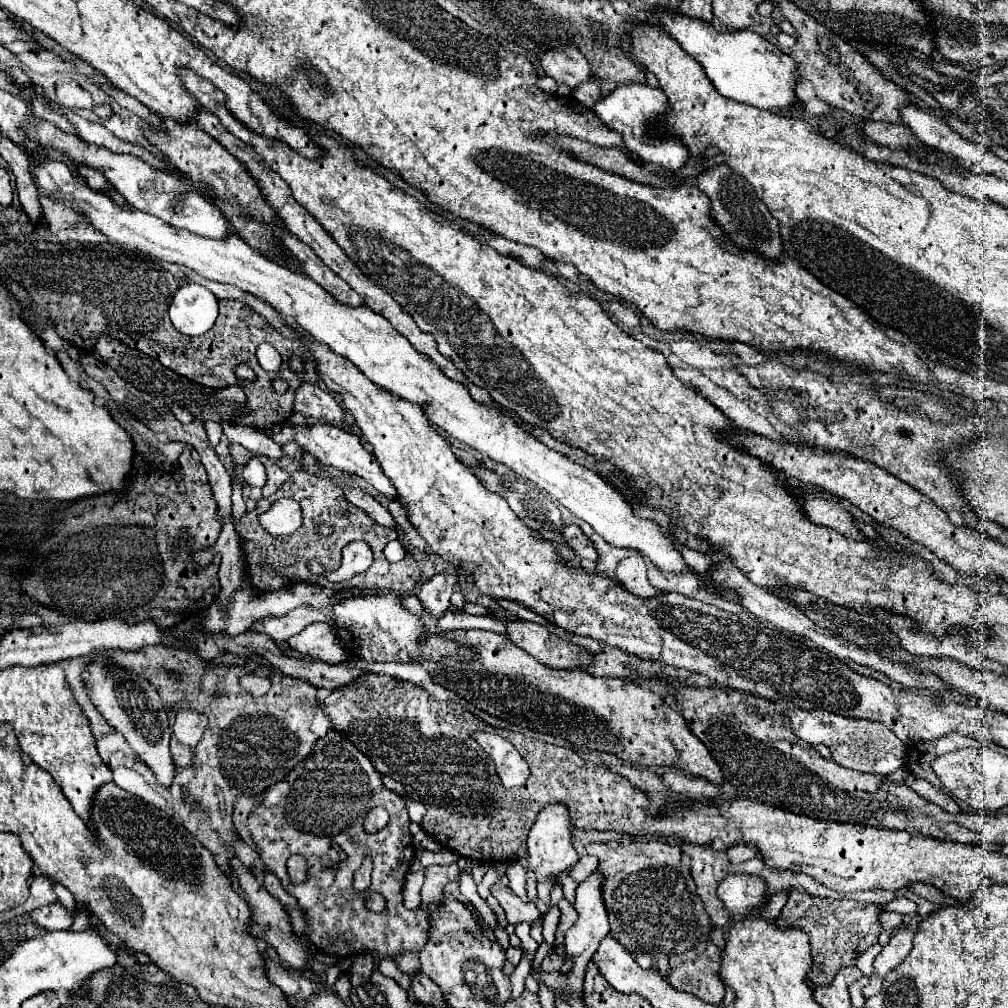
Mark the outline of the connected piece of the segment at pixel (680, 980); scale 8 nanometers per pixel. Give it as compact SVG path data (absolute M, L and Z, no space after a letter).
M700 941L684 955L670 955L668 983L678 991L718 1005L724 999L724 985L718 977L720 953L722 951L712 941Z

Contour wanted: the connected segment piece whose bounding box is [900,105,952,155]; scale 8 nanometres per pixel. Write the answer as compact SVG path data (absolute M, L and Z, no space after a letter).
M908 105L900 111L902 121L910 127L910 131L926 145L942 151L948 155L948 135L952 131L952 127L944 125L942 119L934 117L930 113L930 109L924 107L914 107Z

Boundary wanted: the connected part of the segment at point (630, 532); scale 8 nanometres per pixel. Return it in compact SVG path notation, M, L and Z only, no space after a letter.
M50 157L40 159L40 163L34 167L34 177L38 187L42 187L48 195L74 203L84 213L86 221L90 221L94 229L104 233L108 241L136 245L136 249L142 253L154 255L156 259L164 259L170 263L186 265L206 279L236 285L242 291L248 291L270 303L288 321L294 321L318 343L328 345L334 353L344 355L348 361L352 361L372 383L394 395L400 395L402 399L426 405L426 415L436 427L442 427L444 431L448 431L448 435L474 447L482 455L504 463L520 477L534 481L540 489L548 491L562 507L572 511L578 519L590 523L592 529L608 543L640 551L660 571L694 573L688 565L684 565L682 553L668 537L668 529L664 529L654 519L636 517L632 505L628 503L628 497L618 487L602 479L596 471L578 465L566 455L546 447L534 435L516 425L508 415L500 415L494 407L476 403L470 397L466 385L446 377L428 355L414 349L410 341L400 335L392 327L392 323L388 323L388 319L384 319L380 313L374 313L366 305L342 305L334 295L330 295L308 275L294 273L284 265L274 265L274 261L266 261L260 253L254 253L254 249L250 249L250 245L246 245L238 235L214 241L210 237L186 233L186 229L174 229L172 225L166 225L154 215L132 209L132 205L128 203L126 209L122 209L120 205L114 205L114 201L110 201L106 193L94 193L94 189L90 189L86 181L82 181L82 177L78 177L64 161Z

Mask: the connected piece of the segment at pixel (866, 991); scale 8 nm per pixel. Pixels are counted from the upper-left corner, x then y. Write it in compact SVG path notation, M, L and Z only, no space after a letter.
M908 925L902 927L898 933L894 933L890 937L888 945L882 949L882 953L874 961L874 973L870 977L870 983L862 989L864 997L872 997L872 995L876 995L882 989L884 977L892 969L896 969L906 959L906 955L910 953L910 949L912 949L912 937L914 937L914 933L910 931Z

